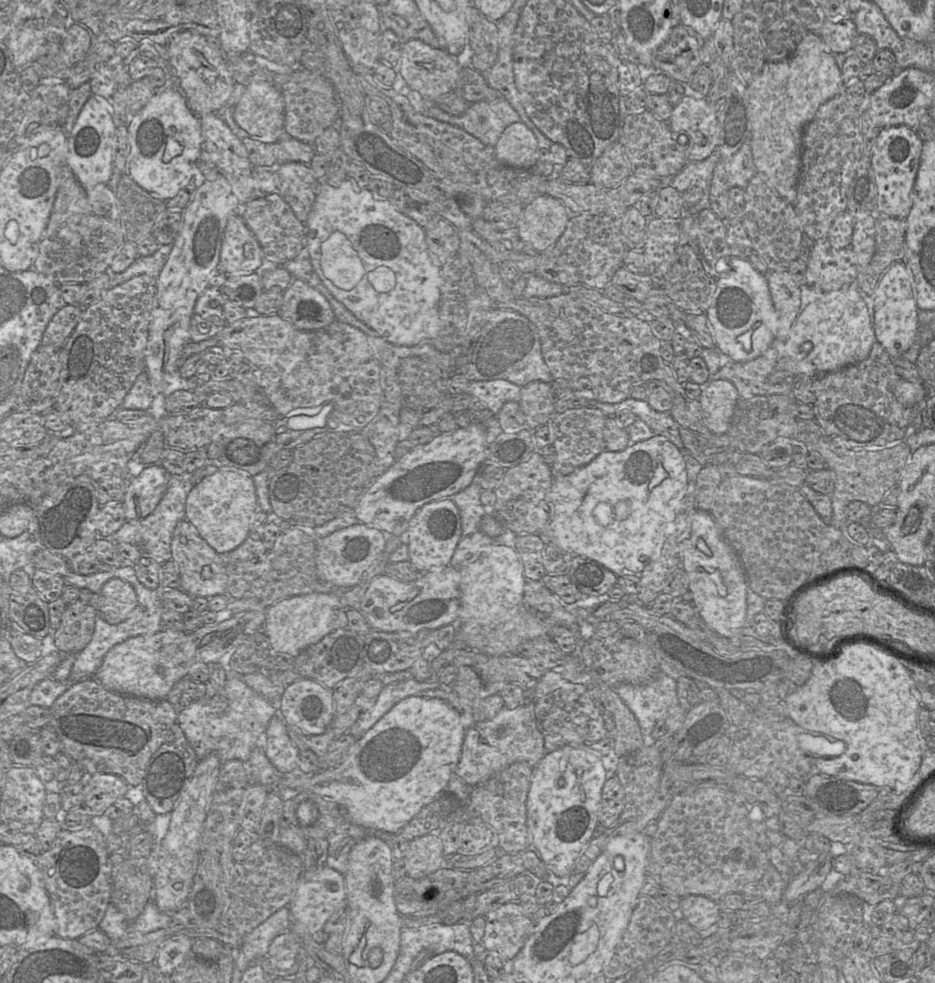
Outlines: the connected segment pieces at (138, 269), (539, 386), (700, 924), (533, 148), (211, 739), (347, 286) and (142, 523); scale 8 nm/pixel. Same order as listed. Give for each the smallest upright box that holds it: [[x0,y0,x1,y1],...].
[[109,244,172,288],[519,381,554,430],[679,895,720,931],[494,122,538,170],[177,671,278,764],[305,177,441,346],[106,475,189,564]]

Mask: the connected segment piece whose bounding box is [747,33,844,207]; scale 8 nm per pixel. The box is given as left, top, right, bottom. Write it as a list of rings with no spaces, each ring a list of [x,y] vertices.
[[[807,33],[787,59],[766,61],[761,72],[747,85],[748,140],[757,173],[794,207],[803,130],[818,108],[842,93],[843,87],[833,52],[819,35],[813,33]]]

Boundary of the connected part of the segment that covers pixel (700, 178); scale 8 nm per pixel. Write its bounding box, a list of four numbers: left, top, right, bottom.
[660,151,718,215]

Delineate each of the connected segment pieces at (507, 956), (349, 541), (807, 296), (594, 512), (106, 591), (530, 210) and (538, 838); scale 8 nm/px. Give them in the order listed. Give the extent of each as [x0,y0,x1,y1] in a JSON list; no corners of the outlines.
[[482,902,535,961],[316,523,385,589],[780,284,876,377],[542,435,687,578],[100,578,137,624],[517,195,568,253],[526,744,619,879]]

